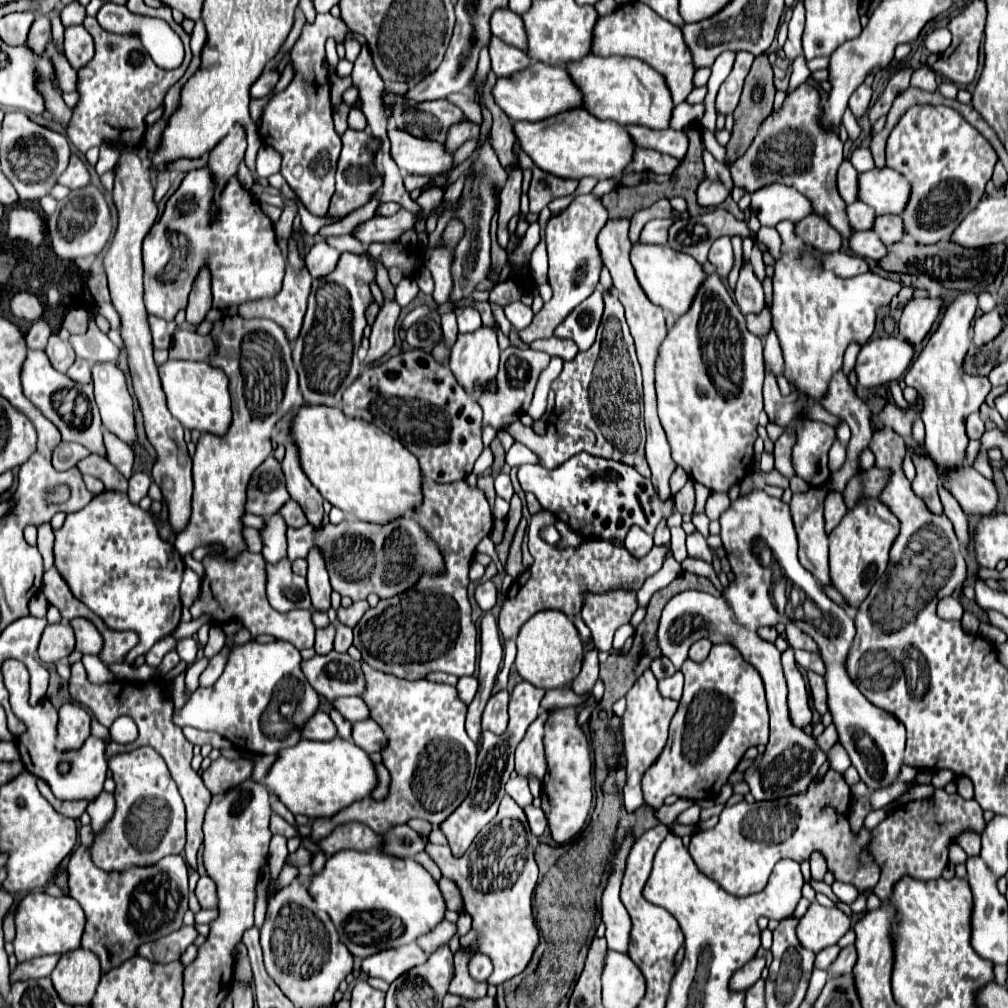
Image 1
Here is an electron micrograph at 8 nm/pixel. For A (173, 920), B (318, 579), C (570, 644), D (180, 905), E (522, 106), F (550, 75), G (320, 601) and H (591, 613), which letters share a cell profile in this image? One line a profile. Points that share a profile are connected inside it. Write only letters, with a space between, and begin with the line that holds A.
A D
B G
C
E F
H

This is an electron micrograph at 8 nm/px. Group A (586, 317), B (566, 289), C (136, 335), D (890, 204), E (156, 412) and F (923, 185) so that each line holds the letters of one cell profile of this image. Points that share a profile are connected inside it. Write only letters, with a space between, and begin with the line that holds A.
A
B
C E
D
F

